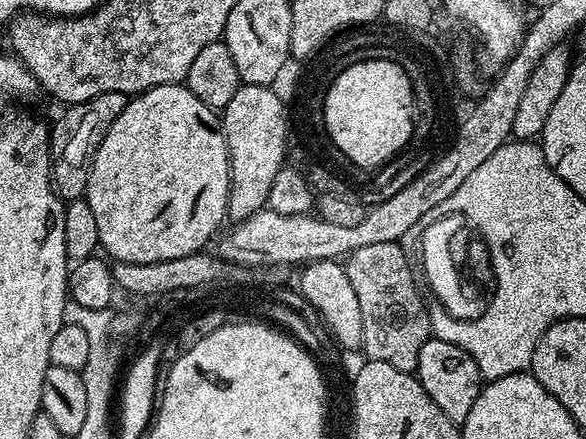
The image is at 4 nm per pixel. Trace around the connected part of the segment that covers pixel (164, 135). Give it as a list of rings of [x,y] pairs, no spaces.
[[[176,84],[158,86],[152,90],[146,90],[144,94],[134,95],[128,101],[125,112],[121,112],[121,116],[117,116],[117,120],[113,120],[113,128],[109,128],[109,132],[105,132],[105,140],[101,140],[95,158],[91,162],[85,201],[89,204],[89,208],[93,208],[93,217],[97,219],[97,236],[100,247],[104,251],[107,249],[115,262],[153,264],[161,260],[177,260],[181,256],[200,253],[206,247],[203,245],[211,237],[214,239],[220,233],[219,225],[227,218],[227,201],[230,191],[231,161],[227,151],[227,141],[223,135],[223,123],[220,115],[201,100],[197,100],[197,96],[193,96],[193,92],[186,84]]]

